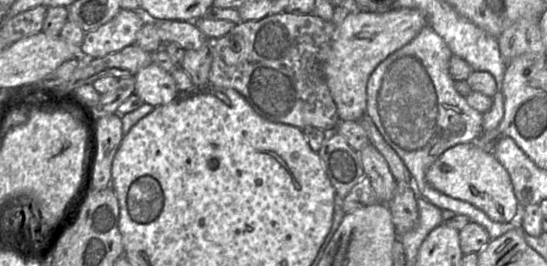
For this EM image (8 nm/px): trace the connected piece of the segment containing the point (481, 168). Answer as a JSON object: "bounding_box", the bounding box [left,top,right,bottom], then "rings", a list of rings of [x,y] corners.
{"bounding_box":[426,142,520,222],"rings":[[[475,142],[448,148],[428,168],[426,181],[441,193],[469,202],[495,222],[516,221],[520,215],[519,202],[507,170],[492,152],[482,150]]]}

